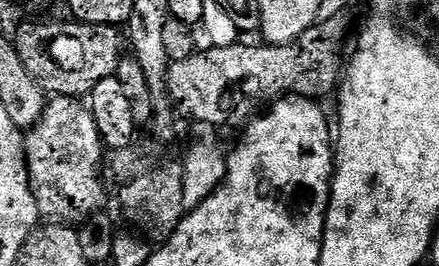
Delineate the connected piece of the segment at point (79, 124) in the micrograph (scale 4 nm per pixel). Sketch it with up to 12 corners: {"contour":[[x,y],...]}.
{"contour":[[49,99],[24,136],[41,213],[104,208],[104,142],[91,108]]}

